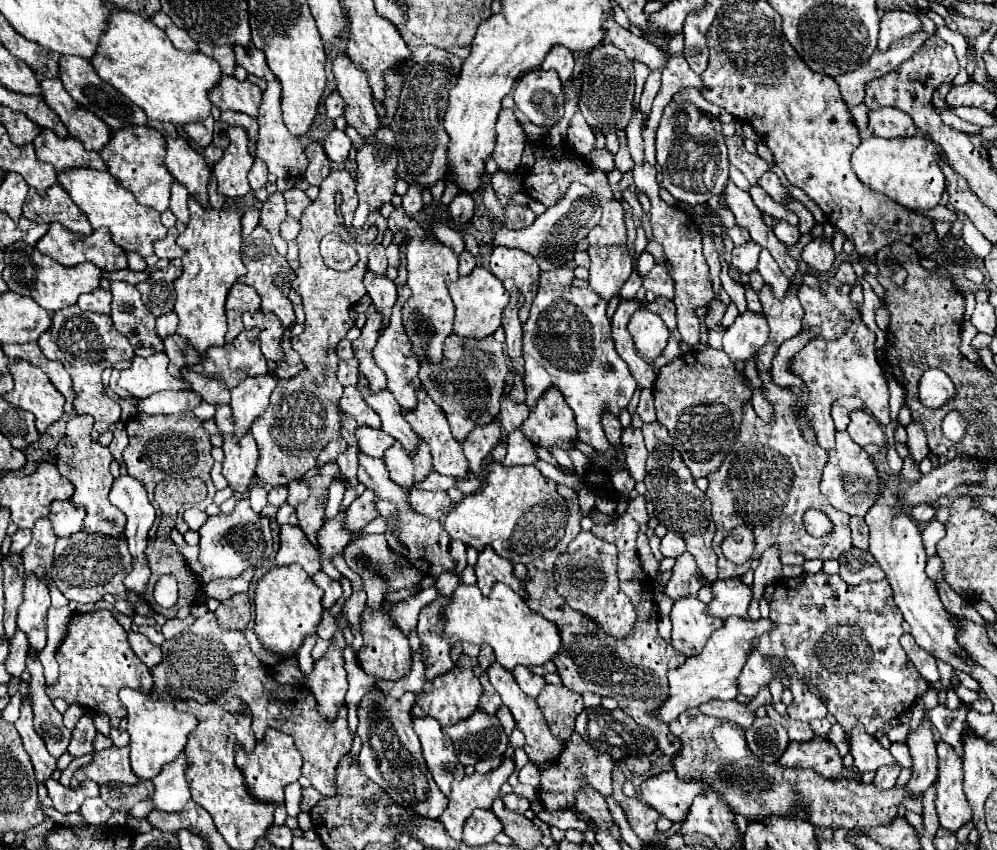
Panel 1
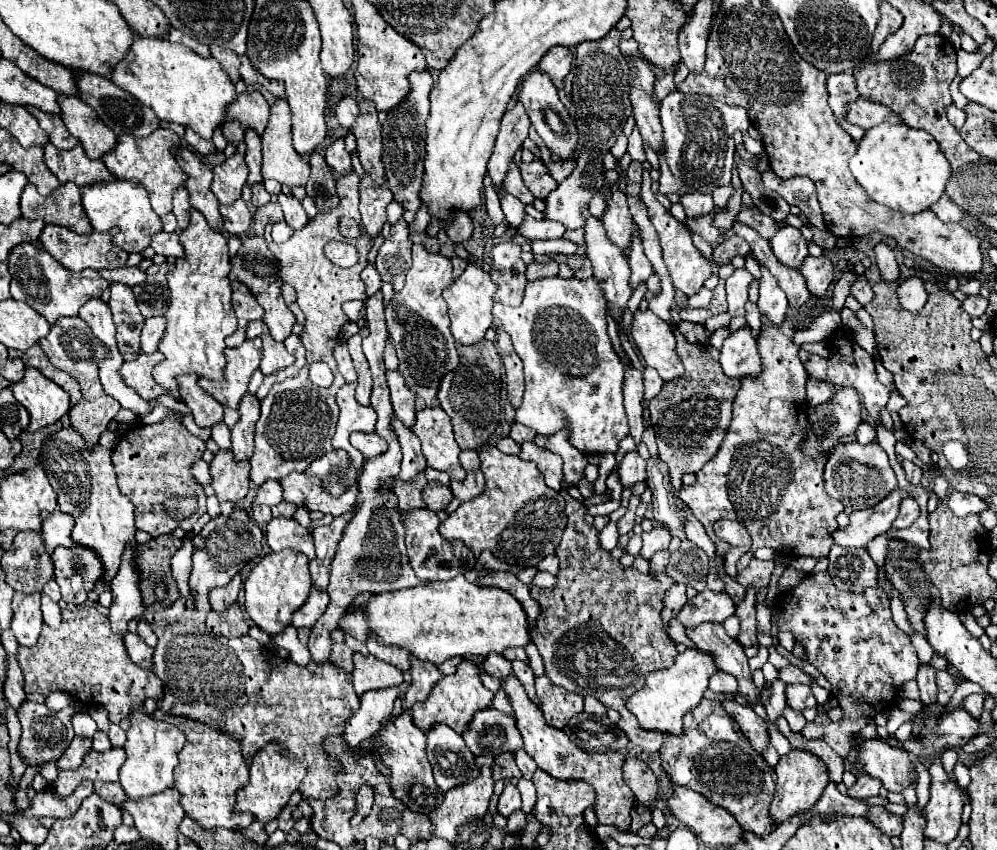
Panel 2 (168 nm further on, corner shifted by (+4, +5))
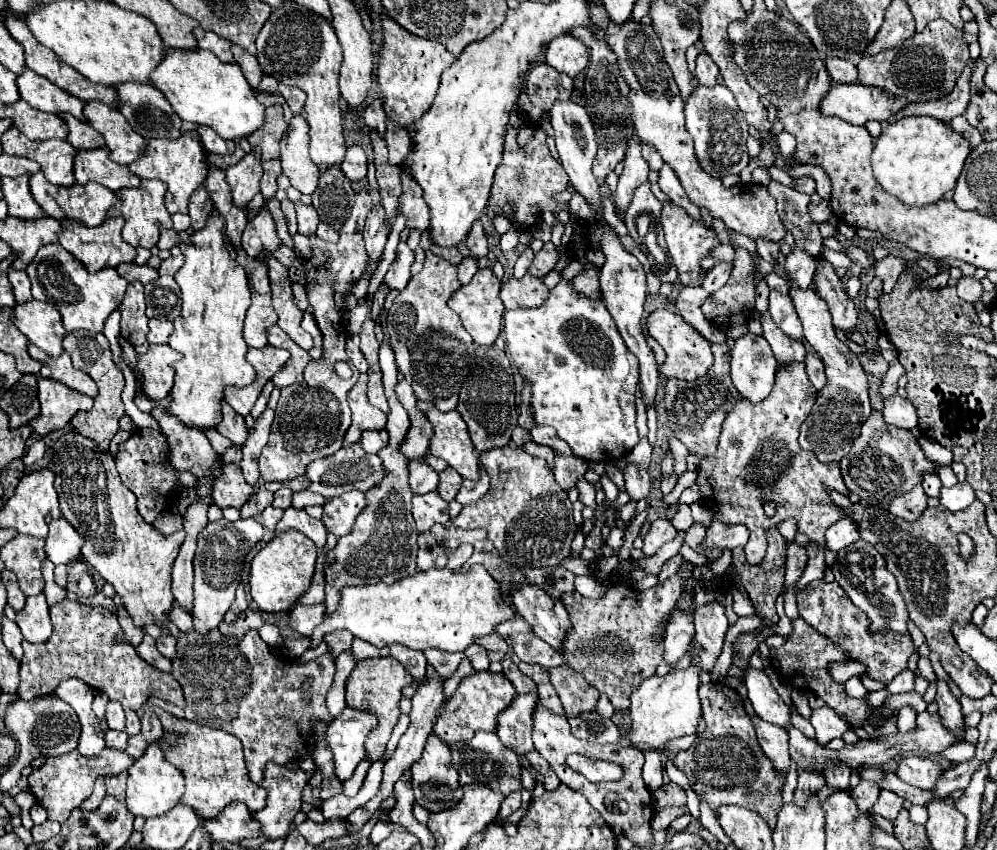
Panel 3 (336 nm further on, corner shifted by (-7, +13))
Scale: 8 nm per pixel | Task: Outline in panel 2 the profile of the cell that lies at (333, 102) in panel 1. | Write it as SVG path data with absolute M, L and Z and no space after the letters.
M345 97L345 99L339 101L339 105L337 105L337 109L335 109L335 117L339 119L339 123L341 123L343 127L349 129L349 127L353 125L353 121L357 119L357 115L359 115L359 107L357 107L357 101L355 101L355 99Z

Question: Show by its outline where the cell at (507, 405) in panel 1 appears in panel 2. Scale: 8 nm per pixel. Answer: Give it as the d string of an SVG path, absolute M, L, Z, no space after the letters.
M513 423L511 425L511 439L515 439L517 443L523 443L523 441L533 441L537 437L537 433L533 429L527 429L525 425L519 425L519 423Z

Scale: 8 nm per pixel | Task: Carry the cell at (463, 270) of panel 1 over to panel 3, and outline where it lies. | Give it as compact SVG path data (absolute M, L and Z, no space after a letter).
M464 257L462 263L458 265L458 279L460 279L460 283L462 285L468 283L472 279L472 275L476 273L476 269L478 269L478 261L474 257Z

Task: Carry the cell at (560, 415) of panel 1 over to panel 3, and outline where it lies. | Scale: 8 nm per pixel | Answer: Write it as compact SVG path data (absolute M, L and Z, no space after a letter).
M580 477L580 479L578 479L578 483L576 483L576 487L578 487L578 491L580 491L580 501L582 501L584 505L588 505L588 507L594 507L594 509L596 509L596 501L594 501L596 489L594 489L594 485L592 485L592 483L588 483L584 477Z

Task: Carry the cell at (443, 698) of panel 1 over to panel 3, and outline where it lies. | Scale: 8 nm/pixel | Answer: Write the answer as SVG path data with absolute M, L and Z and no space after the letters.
M474 671L460 681L456 693L446 701L438 721L434 723L434 733L448 745L458 741L468 741L476 731L494 731L496 729L496 715L510 705L514 699L516 689L502 673L490 671Z

